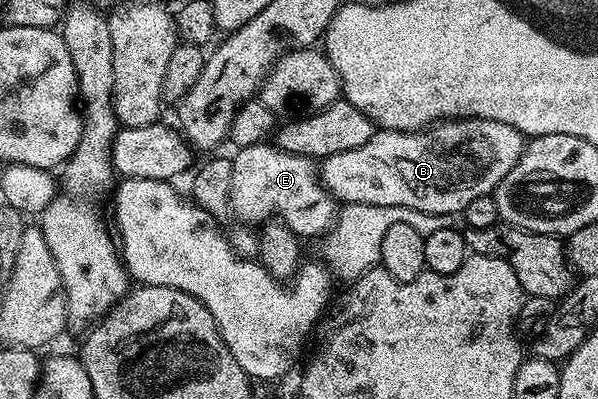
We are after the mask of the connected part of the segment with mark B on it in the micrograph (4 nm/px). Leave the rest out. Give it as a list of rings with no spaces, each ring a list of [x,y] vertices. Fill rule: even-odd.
[[[449,117],[430,123],[426,127],[421,127],[418,131],[390,131],[380,129],[372,135],[370,141],[366,141],[366,145],[358,145],[358,149],[339,151],[323,160],[322,182],[328,188],[328,193],[333,199],[347,204],[365,203],[366,205],[374,206],[405,206],[406,209],[421,210],[422,213],[450,214],[455,216],[457,213],[462,213],[466,209],[466,205],[470,205],[470,201],[474,201],[474,197],[492,195],[496,190],[496,186],[502,181],[502,177],[506,177],[506,173],[510,173],[510,169],[519,161],[525,146],[526,136],[521,131],[514,129],[510,125],[506,125],[502,121],[494,121],[493,119]]]

